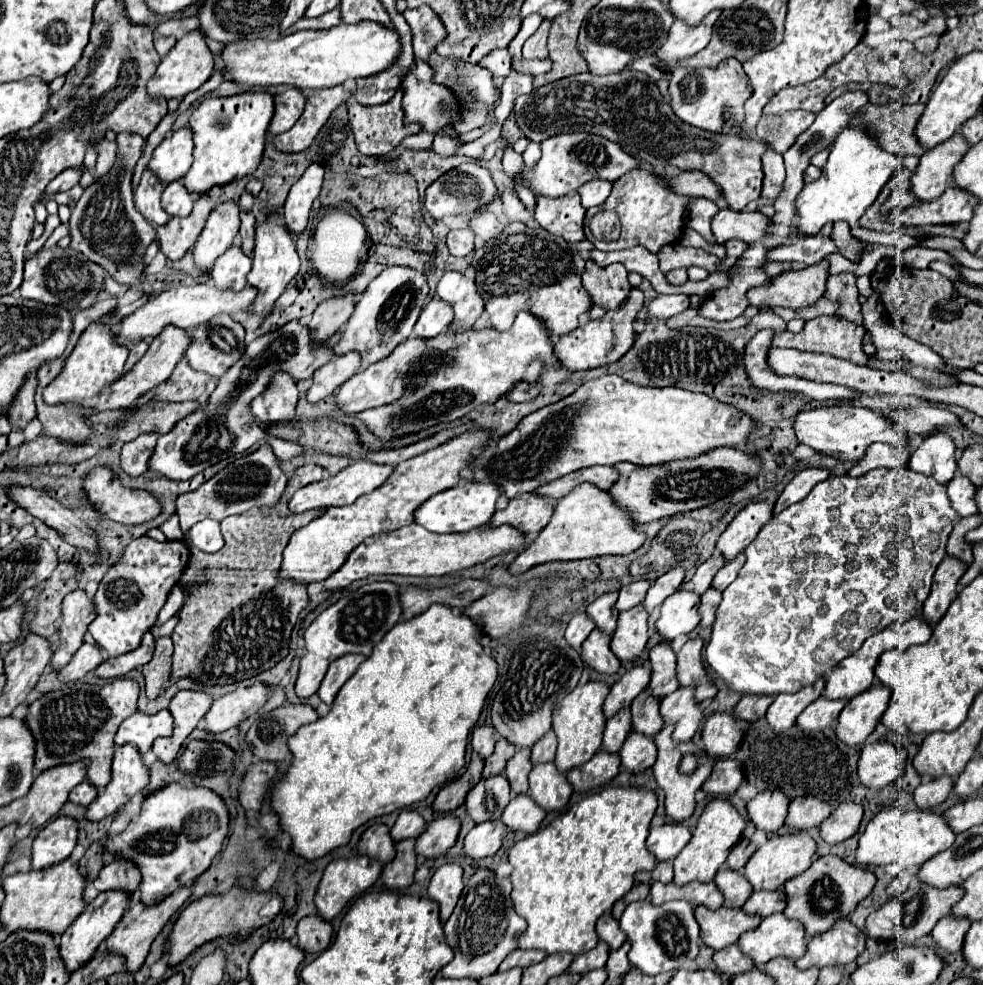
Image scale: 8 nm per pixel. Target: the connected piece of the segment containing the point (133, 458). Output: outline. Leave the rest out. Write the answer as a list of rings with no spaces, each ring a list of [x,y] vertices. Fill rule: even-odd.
[[[146,433],[146,435],[138,435],[134,441],[130,441],[122,447],[122,451],[120,451],[122,469],[130,477],[138,477],[148,469],[148,461],[150,461],[150,455],[154,453],[156,439],[158,439],[158,435]]]

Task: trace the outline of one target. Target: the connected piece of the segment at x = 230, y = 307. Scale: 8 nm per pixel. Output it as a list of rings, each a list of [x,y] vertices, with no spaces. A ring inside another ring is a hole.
[[[212,283],[168,289],[168,291],[162,291],[160,295],[156,295],[154,299],[150,299],[148,303],[144,303],[142,307],[138,307],[134,313],[126,315],[120,321],[120,327],[116,327],[114,337],[116,337],[118,345],[128,345],[132,341],[160,335],[166,325],[174,325],[180,329],[194,329],[194,325],[200,325],[202,321],[210,321],[210,317],[214,317],[218,313],[238,315],[238,313],[242,313],[242,309],[246,309],[246,305],[250,305],[250,301],[254,301],[254,289],[250,289],[250,287],[244,287],[240,293],[226,293],[226,291],[214,289]]]

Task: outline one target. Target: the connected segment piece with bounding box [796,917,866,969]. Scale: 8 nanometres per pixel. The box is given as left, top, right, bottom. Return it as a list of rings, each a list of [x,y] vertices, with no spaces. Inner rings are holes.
[[[838,919],[834,927],[810,939],[808,951],[796,961],[798,969],[826,967],[854,961],[866,949],[866,937],[850,919]]]

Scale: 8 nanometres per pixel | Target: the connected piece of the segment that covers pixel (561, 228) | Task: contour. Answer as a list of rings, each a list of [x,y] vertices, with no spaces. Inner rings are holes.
[[[570,193],[564,197],[536,197],[534,219],[536,223],[553,235],[564,237],[568,243],[578,243],[584,239],[582,221],[586,209],[580,205],[580,195]]]

